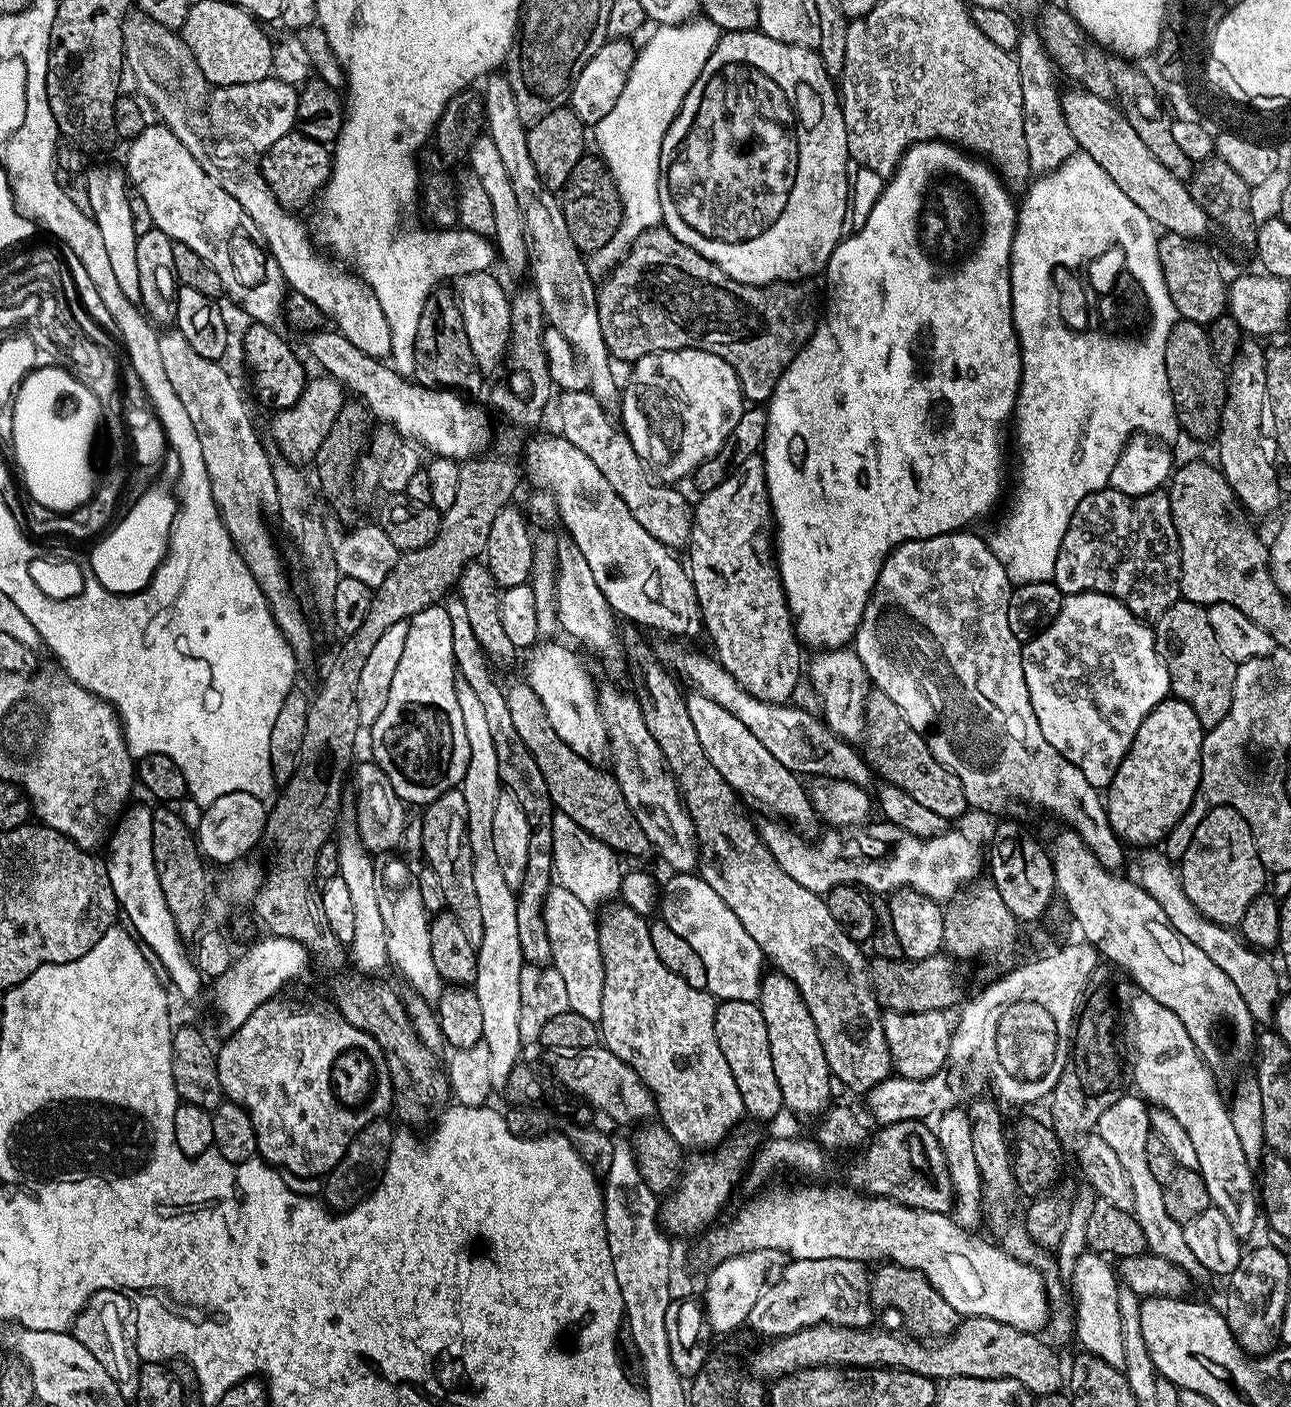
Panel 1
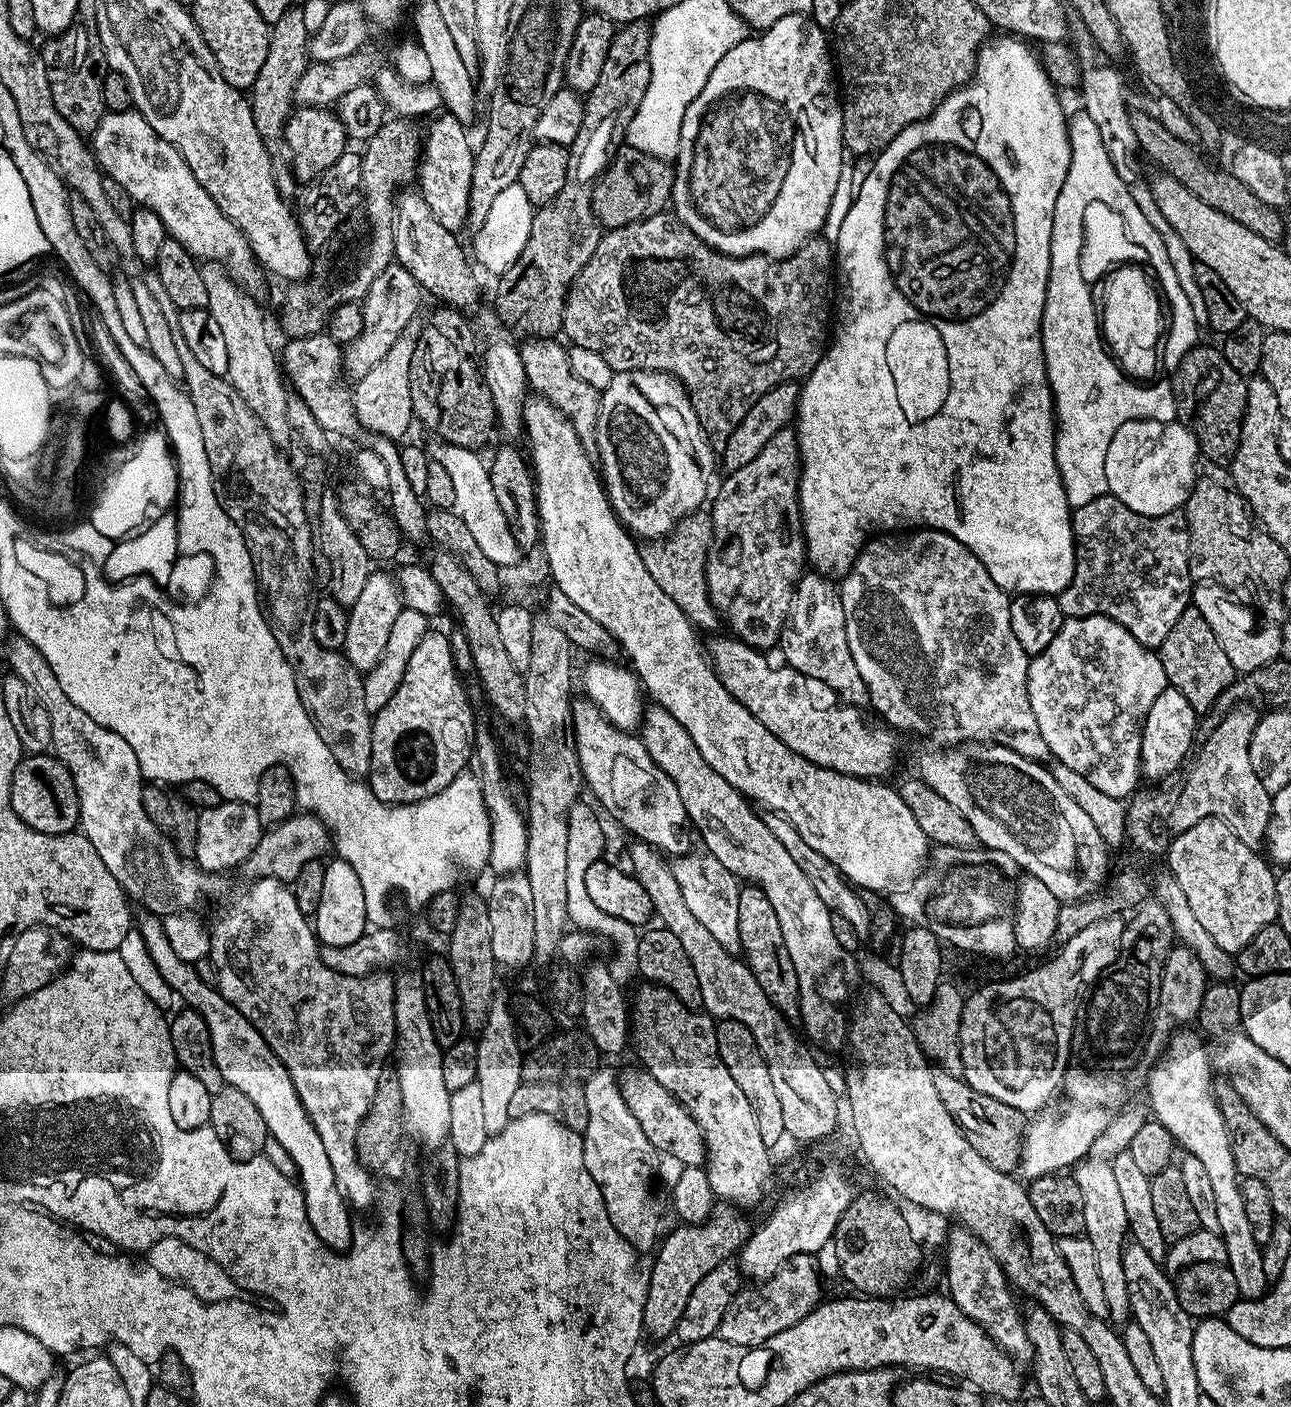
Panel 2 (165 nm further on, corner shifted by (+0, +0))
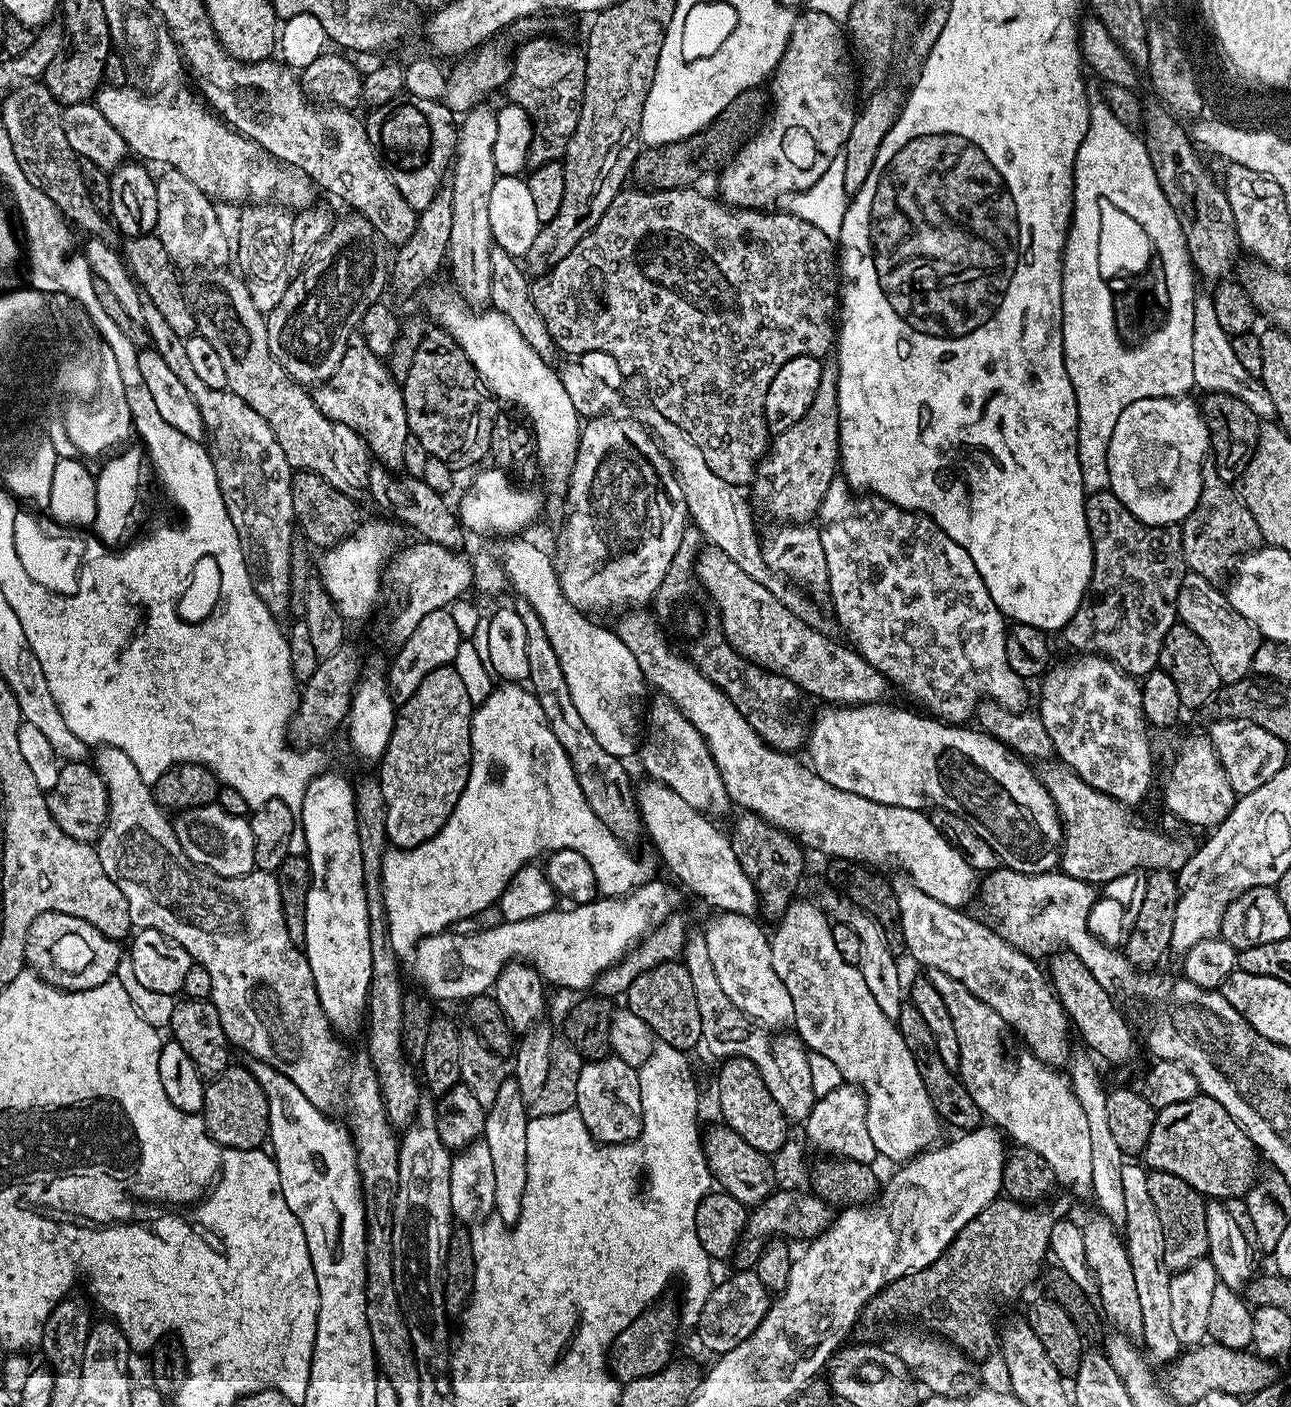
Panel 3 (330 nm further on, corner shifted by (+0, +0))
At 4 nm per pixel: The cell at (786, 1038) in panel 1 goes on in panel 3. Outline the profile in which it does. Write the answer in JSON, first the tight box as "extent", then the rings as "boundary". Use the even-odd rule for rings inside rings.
{"extent":[730,812,806,918],"boundary":[[[752,812],[740,814],[730,831],[730,839],[738,858],[738,866],[746,870],[746,878],[750,878],[756,888],[759,911],[775,918],[782,917],[794,900],[792,891],[799,886],[800,875],[804,872],[806,852],[800,841],[781,828],[767,824],[761,816],[755,816]]]}

